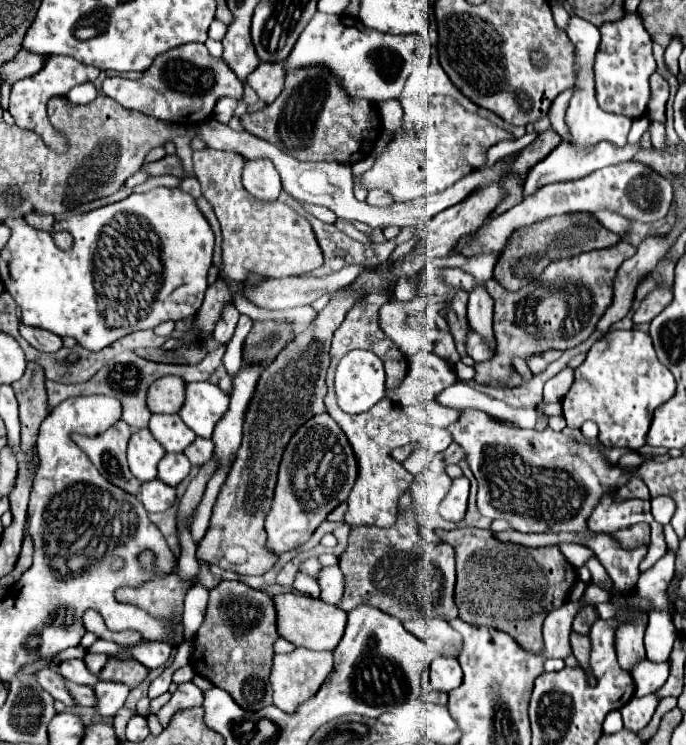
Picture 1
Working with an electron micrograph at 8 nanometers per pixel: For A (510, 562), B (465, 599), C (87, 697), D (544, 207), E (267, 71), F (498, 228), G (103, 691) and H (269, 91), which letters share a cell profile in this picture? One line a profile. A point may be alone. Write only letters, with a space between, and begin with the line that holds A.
A B
C
D F
E H
G

